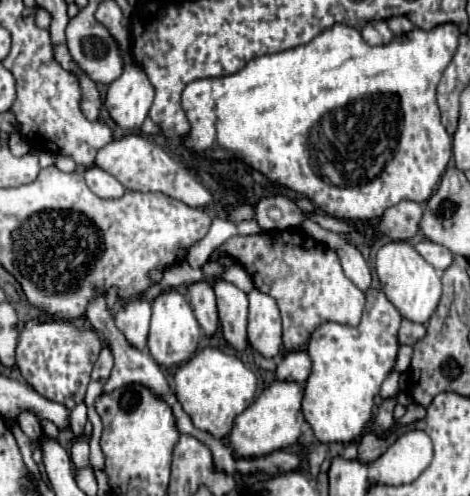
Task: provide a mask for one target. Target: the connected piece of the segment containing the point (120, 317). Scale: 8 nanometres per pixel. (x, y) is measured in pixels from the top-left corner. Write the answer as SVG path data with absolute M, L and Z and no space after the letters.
M138 299L126 301L114 315L114 323L124 333L128 343L142 351L146 347L146 337L148 337L150 303Z

